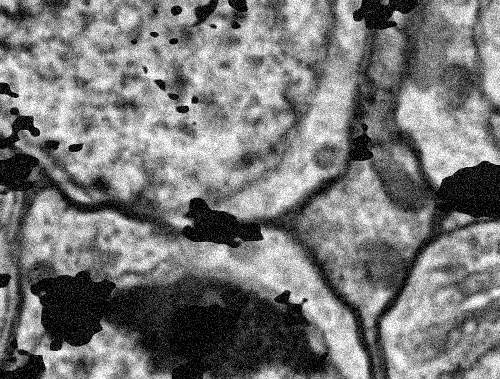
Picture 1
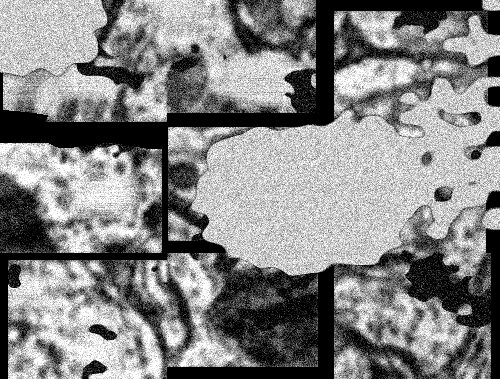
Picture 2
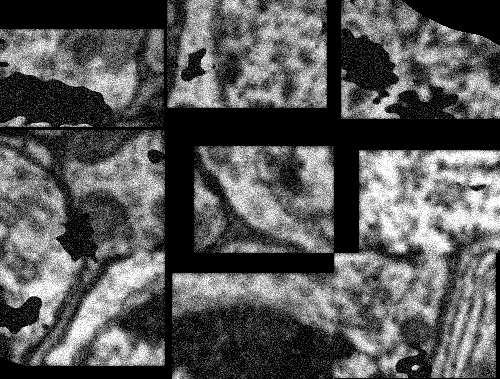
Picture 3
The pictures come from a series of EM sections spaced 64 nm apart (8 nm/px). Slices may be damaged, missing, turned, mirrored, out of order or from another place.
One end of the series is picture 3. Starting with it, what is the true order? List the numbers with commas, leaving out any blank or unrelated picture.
3, 1, 2

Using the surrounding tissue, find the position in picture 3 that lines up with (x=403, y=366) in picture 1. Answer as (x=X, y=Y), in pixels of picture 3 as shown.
(x=46, y=295)

